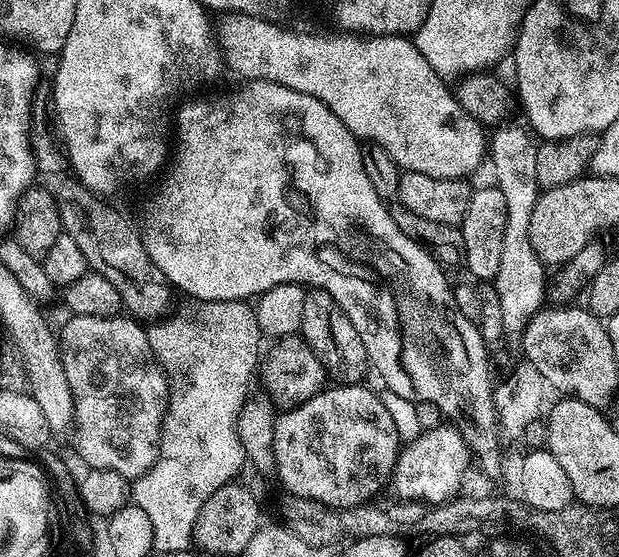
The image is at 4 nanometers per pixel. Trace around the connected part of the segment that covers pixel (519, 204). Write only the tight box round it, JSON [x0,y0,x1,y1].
[488,126,548,337]

